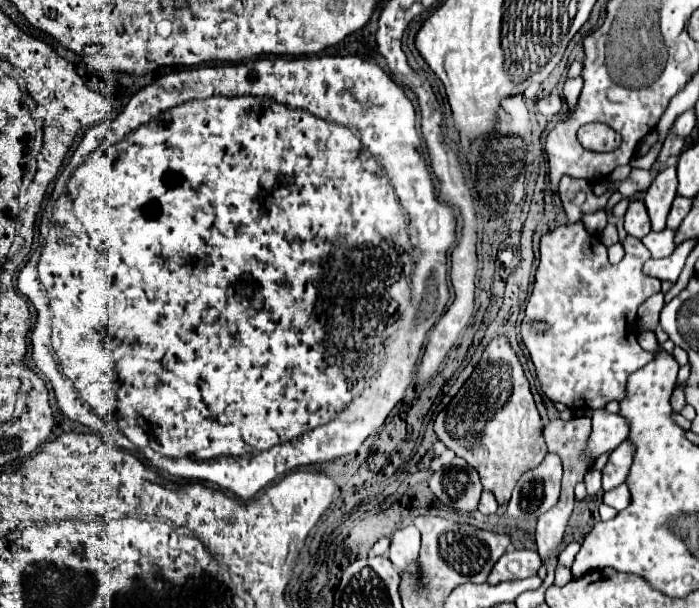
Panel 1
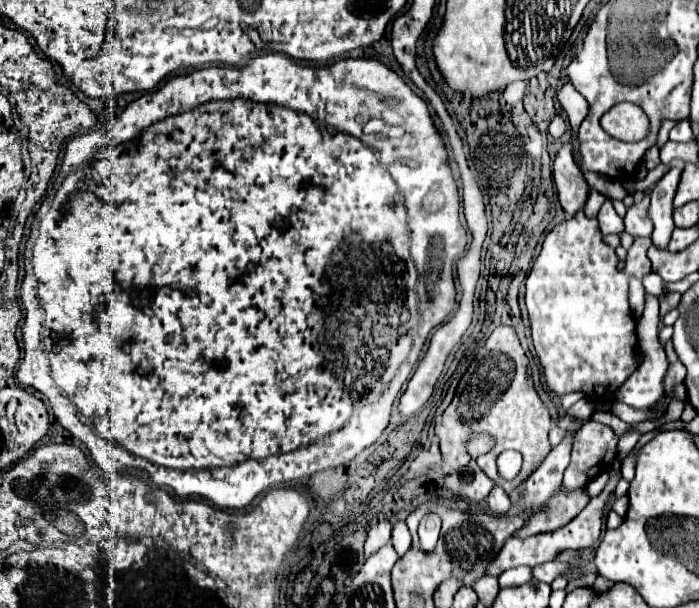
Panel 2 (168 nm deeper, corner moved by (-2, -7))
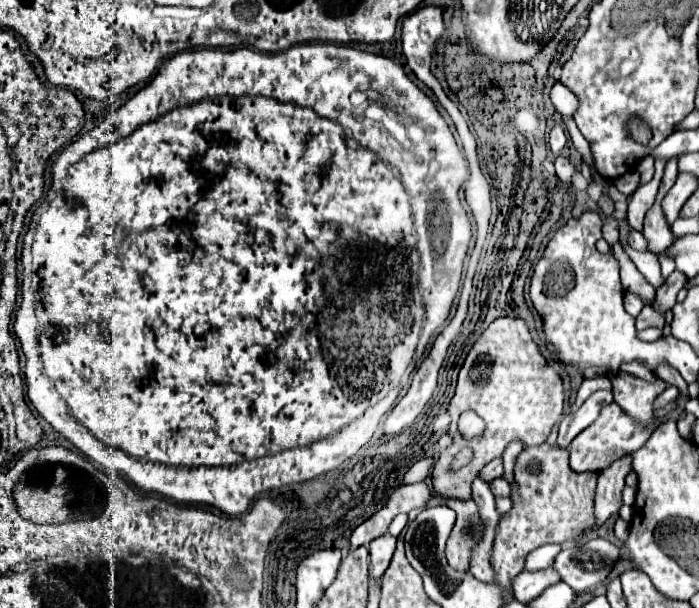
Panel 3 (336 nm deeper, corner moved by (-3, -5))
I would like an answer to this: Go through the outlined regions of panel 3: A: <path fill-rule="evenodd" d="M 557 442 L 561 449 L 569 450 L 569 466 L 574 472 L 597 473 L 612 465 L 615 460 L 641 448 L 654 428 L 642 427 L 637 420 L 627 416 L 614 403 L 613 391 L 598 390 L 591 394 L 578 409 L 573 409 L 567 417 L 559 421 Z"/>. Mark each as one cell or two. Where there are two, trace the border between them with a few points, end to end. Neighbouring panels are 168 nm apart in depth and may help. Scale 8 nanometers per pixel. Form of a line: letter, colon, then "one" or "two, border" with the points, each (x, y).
A: two, border (613, 403), (608, 404), (592, 423), (567, 446), (567, 449)

